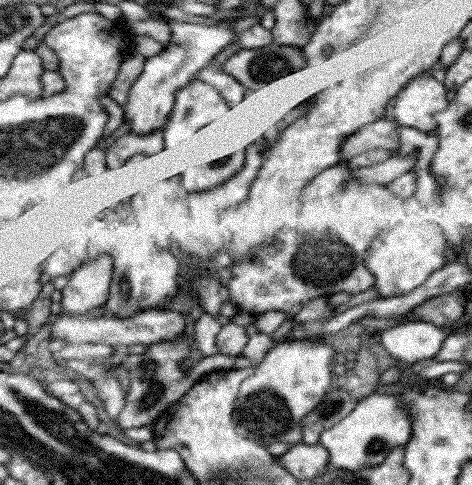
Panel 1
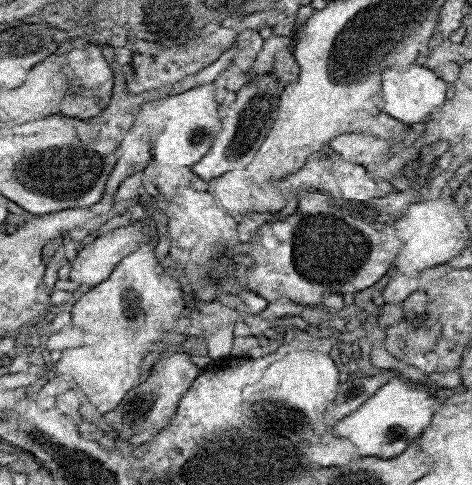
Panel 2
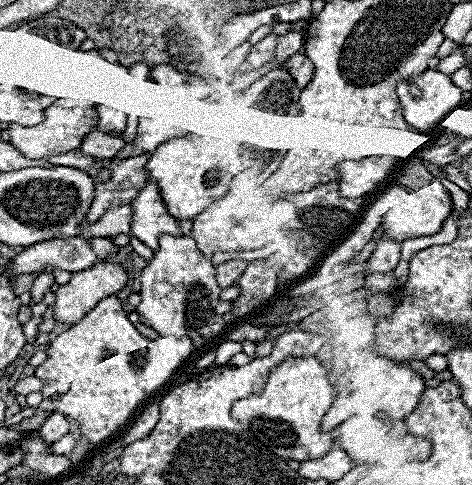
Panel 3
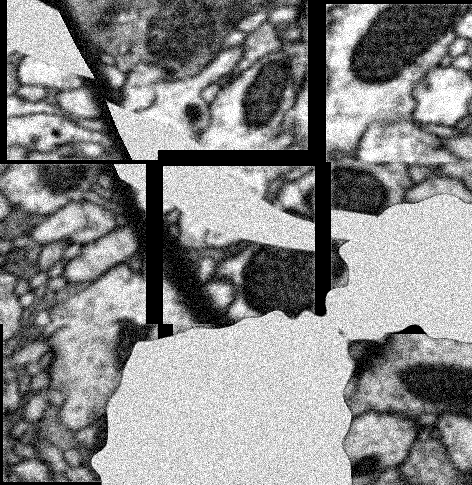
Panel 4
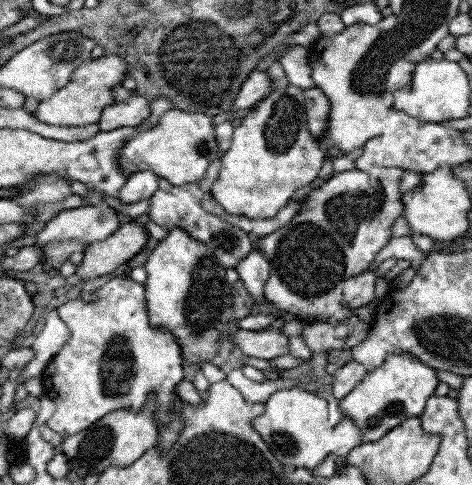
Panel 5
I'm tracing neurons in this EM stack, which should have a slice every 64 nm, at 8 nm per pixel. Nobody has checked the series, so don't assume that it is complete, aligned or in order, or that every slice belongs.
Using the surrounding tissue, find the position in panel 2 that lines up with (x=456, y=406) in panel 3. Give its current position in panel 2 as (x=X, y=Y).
(x=471, y=424)

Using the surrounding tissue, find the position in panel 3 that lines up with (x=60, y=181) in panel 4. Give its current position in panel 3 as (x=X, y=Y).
(x=43, y=212)

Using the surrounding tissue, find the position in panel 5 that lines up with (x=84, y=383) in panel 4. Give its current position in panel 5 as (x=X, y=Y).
(x=75, y=388)

